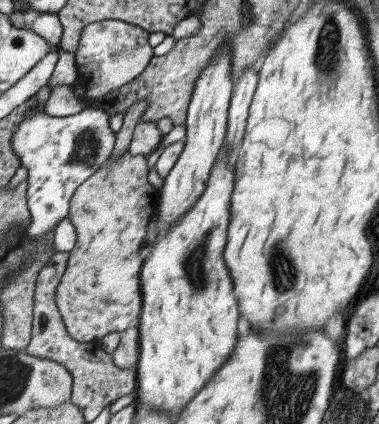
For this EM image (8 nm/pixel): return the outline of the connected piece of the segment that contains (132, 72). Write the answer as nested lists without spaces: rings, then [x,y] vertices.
[[[102,19],[82,29],[75,60],[79,72],[78,82],[86,88],[86,100],[107,95],[138,77],[153,57],[149,32],[135,24],[121,20]]]

